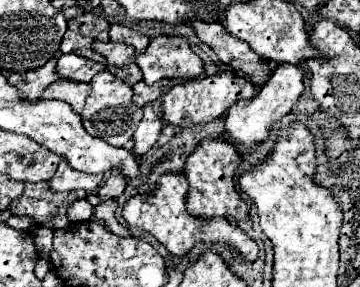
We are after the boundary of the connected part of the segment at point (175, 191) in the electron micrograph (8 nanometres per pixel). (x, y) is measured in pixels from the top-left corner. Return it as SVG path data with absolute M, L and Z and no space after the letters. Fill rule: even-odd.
M180 172L162 174L152 192L136 194L124 204L122 216L130 226L136 226L152 234L174 256L184 256L194 246L194 242L212 240L212 242L224 242L228 246L234 246L246 260L256 260L258 244L236 224L230 224L226 218L212 218L212 222L200 222L200 218L192 218L192 214L188 214L186 210L186 192L188 192L188 180L184 178L184 174Z

